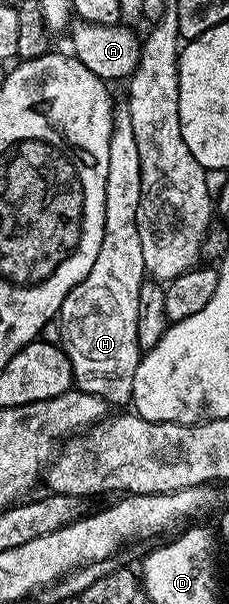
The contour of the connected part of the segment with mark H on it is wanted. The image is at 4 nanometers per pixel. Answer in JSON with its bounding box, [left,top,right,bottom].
[57,107,145,406]

